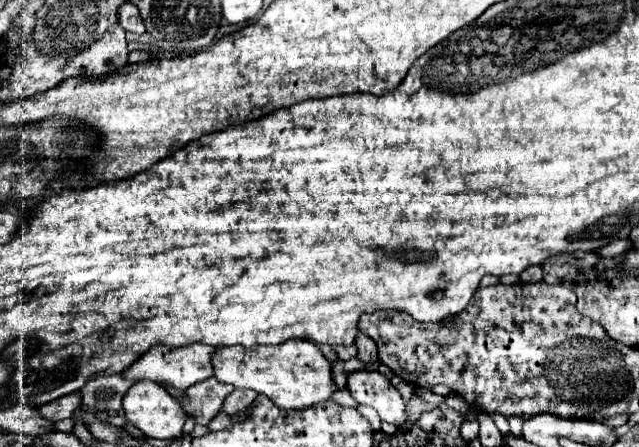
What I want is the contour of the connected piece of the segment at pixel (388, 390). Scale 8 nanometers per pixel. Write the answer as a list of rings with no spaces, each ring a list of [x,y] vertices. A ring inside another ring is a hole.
[[[379,371],[349,373],[347,387],[351,397],[361,405],[373,407],[379,413],[381,421],[387,421],[399,427],[405,425],[407,421],[405,401],[399,395],[399,391],[393,387],[393,383]]]

